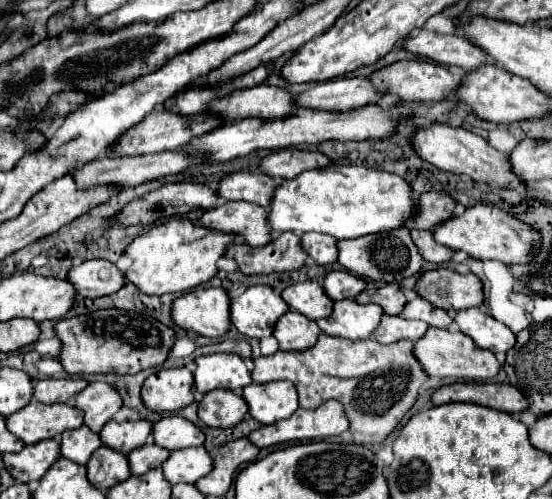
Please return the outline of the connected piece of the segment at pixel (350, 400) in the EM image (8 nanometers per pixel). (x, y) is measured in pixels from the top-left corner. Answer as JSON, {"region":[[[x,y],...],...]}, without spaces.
{"region":[[[321,334],[317,344],[301,350],[301,352],[277,352],[273,356],[261,356],[255,362],[255,370],[251,372],[253,382],[273,382],[273,380],[289,380],[295,384],[299,392],[299,406],[315,408],[327,400],[339,400],[343,404],[345,414],[349,416],[349,430],[353,434],[355,444],[381,444],[401,422],[405,412],[413,406],[419,388],[427,382],[423,374],[423,366],[419,366],[413,354],[411,340],[399,340],[391,346],[375,342],[373,338],[367,340],[347,340],[335,338],[329,334]]]}

